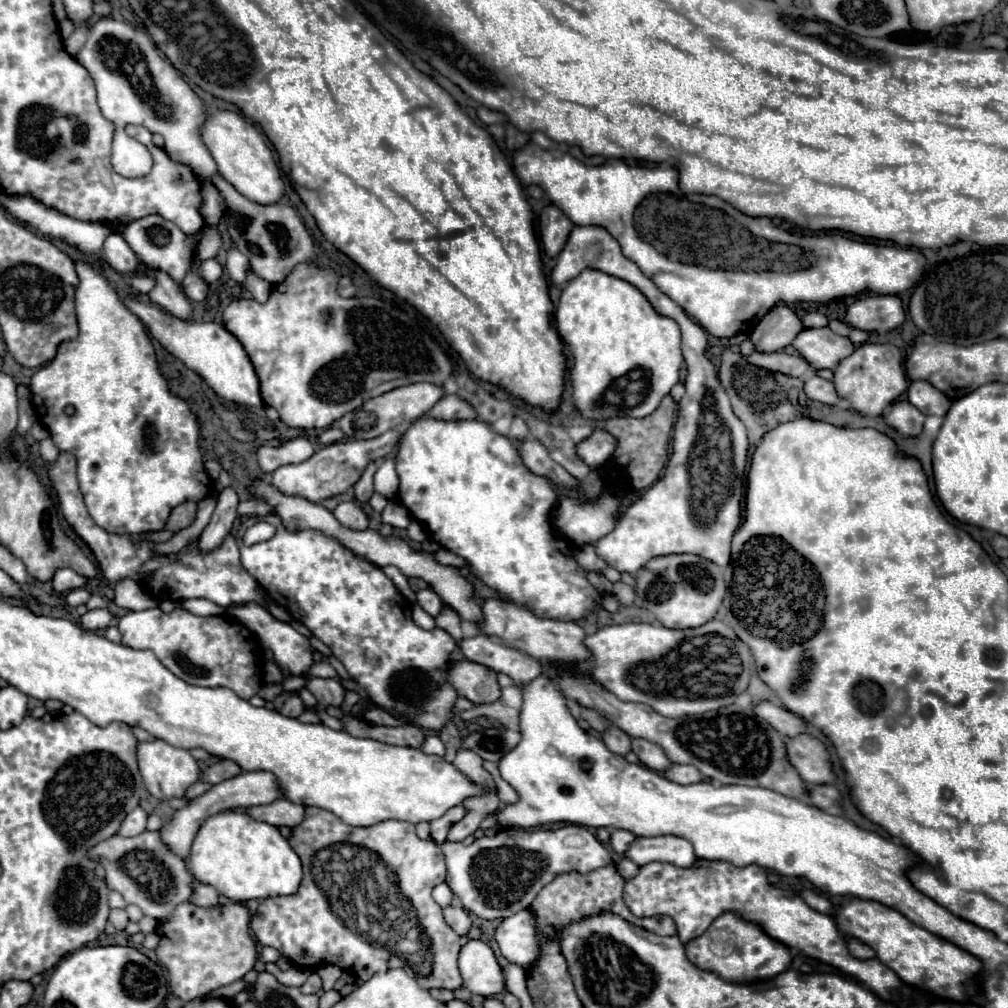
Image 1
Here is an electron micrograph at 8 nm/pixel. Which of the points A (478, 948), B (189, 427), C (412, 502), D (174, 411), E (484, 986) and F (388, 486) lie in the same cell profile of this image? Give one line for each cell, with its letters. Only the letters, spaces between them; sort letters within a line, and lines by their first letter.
A E
B D
C
F

